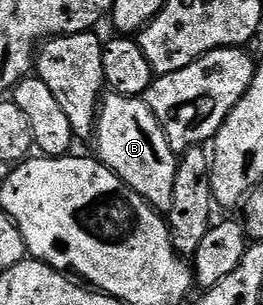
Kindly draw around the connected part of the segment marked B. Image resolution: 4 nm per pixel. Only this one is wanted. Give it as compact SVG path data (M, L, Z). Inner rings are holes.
M107 93L100 103L96 127L97 157L124 184L132 187L152 208L169 212L172 208L172 191L176 189L176 172L179 155L168 144L164 128L156 116L146 107L141 97Z

